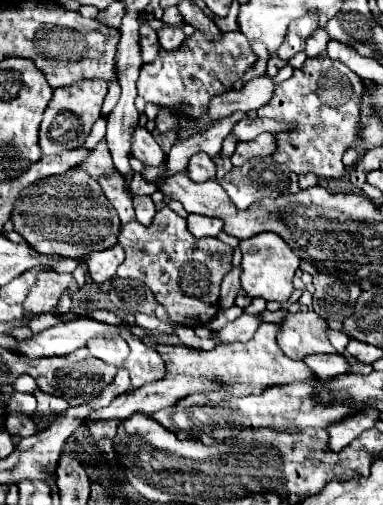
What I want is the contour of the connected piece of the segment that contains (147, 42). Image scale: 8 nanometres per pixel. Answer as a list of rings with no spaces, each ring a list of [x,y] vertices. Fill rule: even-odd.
[[[142,24],[140,26],[140,54],[142,54],[142,60],[152,62],[158,56],[158,50],[160,50],[160,44],[158,44],[156,30]]]

